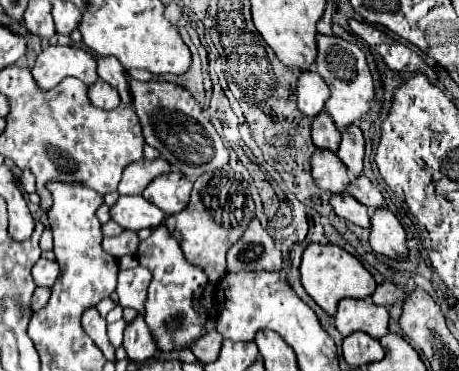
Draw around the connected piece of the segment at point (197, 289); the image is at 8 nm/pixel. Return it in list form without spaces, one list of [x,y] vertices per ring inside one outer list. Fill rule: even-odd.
[[[159,225],[153,229],[153,233],[141,241],[137,249],[137,259],[143,267],[147,267],[153,273],[153,281],[149,285],[149,297],[145,307],[145,321],[151,327],[151,333],[155,337],[155,343],[163,351],[171,351],[177,347],[191,345],[203,335],[203,325],[207,321],[207,313],[199,309],[199,297],[205,289],[207,275],[201,267],[191,265],[177,239],[167,231],[165,225]]]

